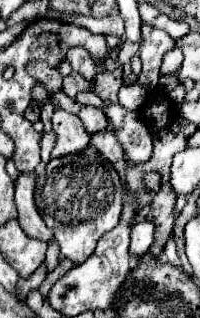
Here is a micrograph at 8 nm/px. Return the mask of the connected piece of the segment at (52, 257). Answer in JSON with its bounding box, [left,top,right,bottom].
[47,238,61,272]

